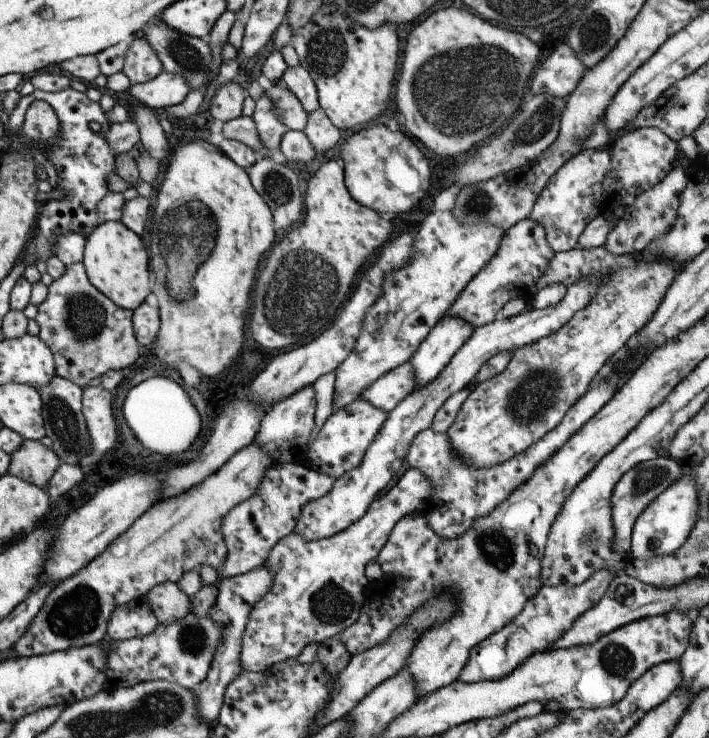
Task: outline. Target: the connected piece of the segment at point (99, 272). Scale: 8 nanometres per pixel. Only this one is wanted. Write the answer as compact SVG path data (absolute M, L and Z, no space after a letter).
M120 221L101 222L87 234L81 263L88 282L117 307L133 311L144 302L151 289L145 241Z

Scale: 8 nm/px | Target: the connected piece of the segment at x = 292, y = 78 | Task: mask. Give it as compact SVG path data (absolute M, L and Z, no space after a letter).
M299 64L297 66L286 66L285 73L281 78L281 84L290 92L293 92L306 114L318 110L316 88L303 66Z

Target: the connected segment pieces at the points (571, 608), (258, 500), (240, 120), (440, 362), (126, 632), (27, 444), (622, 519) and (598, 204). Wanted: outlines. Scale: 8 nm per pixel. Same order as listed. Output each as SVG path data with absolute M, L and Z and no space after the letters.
M607 570L593 572L585 582L577 586L558 585L549 587L542 585L523 606L523 609L504 625L498 632L481 640L477 647L469 652L469 657L459 676L458 682L474 684L480 681L500 680L520 666L530 655L536 655L551 650L554 639L559 639L563 632L569 630L569 626L575 622L577 616L581 616L595 606L606 592L607 586L615 574Z
M273 463L267 468L255 494L239 502L221 520L219 532L227 552L225 564L215 570L217 580L241 575L260 567L275 542L293 533L302 507L307 502L327 494L327 490L333 486L333 480L331 476L311 471L299 463Z
M240 115L238 118L231 118L231 120L223 122L221 134L224 139L237 140L237 142L249 146L260 157L281 159L278 150L267 150L259 142L259 136L255 132L255 126L250 117Z
M445 316L429 330L408 361L413 368L415 389L425 388L437 378L473 330L457 316Z
M131 600L124 606L113 608L106 625L106 638L110 640L128 640L137 636L146 636L157 627L157 618L153 616L147 602Z
M23 439L19 449L11 452L7 473L42 489L60 464L50 448L39 441Z
M656 457L652 460L641 462L629 468L627 472L617 480L611 496L609 506L611 508L611 522L613 522L613 540L611 540L611 552L628 557L631 542L631 528L640 516L641 512L659 495L671 482L675 482L684 472L670 457Z
M605 149L583 150L571 156L557 172L549 176L527 218L543 228L545 240L553 253L574 249L585 226L605 207L606 195L601 188L601 180L609 170L609 160L610 155Z

